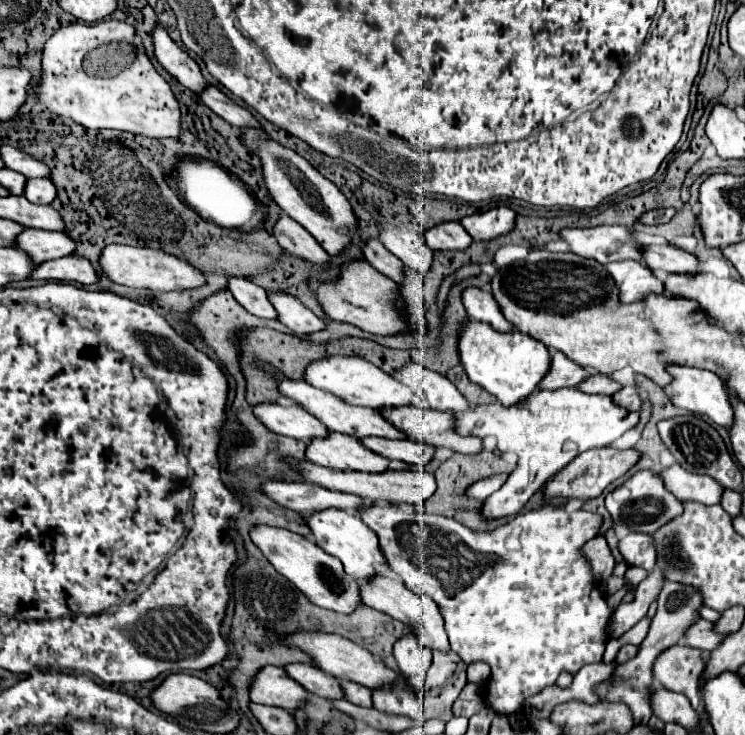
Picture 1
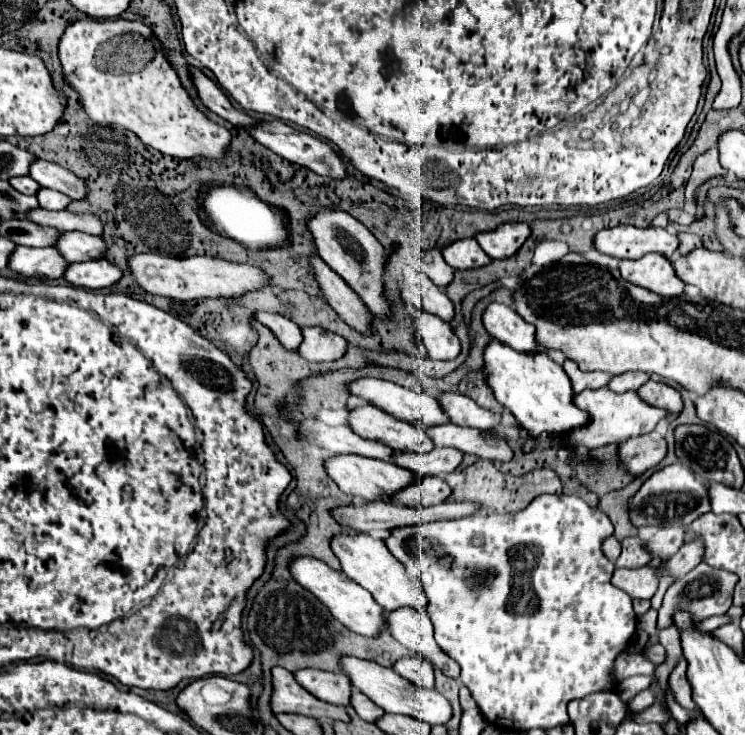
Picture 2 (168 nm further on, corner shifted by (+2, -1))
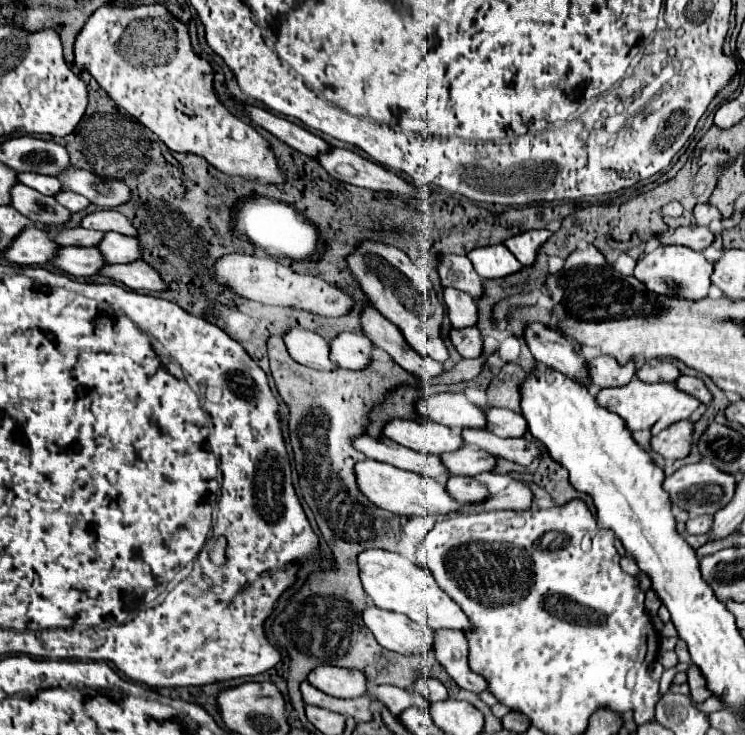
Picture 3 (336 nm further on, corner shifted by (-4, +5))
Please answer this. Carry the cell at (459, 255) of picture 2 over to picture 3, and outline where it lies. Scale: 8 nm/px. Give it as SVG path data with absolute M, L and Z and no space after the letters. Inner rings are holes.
M506 245L478 247L468 253L468 259L482 279L500 279L524 269L524 265L506 249Z

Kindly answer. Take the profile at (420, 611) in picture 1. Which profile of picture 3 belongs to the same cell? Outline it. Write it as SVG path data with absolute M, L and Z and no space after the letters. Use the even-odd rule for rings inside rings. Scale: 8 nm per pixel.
M440 629L436 631L436 645L434 645L434 655L438 663L448 671L448 675L462 687L472 693L482 693L488 691L486 679L478 677L474 671L470 671L468 665L468 645L466 637L460 631L448 631Z

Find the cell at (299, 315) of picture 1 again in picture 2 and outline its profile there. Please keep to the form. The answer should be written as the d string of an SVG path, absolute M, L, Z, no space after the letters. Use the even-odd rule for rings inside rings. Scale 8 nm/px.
M302 327L302 337L298 351L308 361L334 361L346 351L346 339L324 327Z

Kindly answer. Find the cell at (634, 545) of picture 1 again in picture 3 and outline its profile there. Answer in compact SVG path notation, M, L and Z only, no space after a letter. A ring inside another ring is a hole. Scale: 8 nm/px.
M698 515L698 517L694 517L694 519L688 519L686 531L688 531L690 535L708 533L708 531L710 531L710 525L712 525L712 519L714 519L714 517L706 517L706 515Z

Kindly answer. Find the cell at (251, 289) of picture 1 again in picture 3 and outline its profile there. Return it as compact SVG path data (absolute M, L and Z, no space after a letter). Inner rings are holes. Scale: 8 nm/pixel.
M292 329L284 335L284 343L288 347L290 357L300 365L322 371L338 369L334 361L330 361L330 343L312 331Z

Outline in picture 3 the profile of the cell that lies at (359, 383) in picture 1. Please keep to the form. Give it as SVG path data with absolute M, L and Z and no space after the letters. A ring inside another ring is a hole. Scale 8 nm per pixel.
M464 393L432 395L430 399L418 403L418 411L428 419L446 427L484 429L488 423L484 411L478 405L470 403Z

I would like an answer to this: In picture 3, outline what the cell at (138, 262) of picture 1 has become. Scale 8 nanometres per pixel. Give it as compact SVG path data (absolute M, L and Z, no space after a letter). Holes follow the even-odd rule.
M226 255L216 263L216 281L230 287L238 295L264 303L264 305L278 305L278 307L292 307L302 309L320 317L344 317L352 311L354 299L338 289L336 285L326 283L314 275L300 275L290 267L280 265L274 259L266 257L252 257L252 255Z

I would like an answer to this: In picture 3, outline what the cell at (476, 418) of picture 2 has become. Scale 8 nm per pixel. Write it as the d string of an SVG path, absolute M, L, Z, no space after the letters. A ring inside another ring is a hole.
M490 407L484 413L488 419L488 431L498 437L524 437L528 431L526 419L520 413L498 407Z

